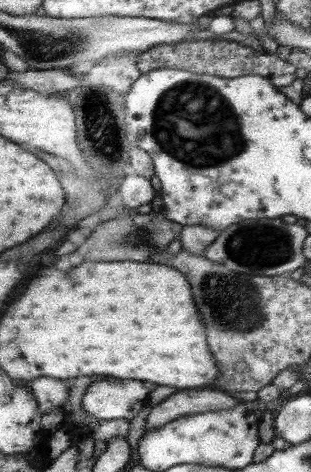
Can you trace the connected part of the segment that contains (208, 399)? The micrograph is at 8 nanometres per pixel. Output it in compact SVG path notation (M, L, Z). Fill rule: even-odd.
M207 389L179 390L165 403L154 408L149 421L147 421L147 434L151 430L167 426L169 422L182 416L205 411L230 410L242 402L224 392Z

